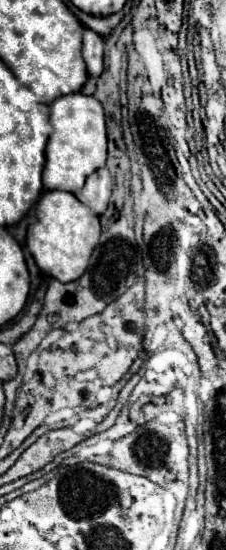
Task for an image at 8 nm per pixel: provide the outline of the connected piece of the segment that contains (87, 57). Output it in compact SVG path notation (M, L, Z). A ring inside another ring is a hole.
M85 30L83 34L83 60L91 76L101 76L103 72L103 38L93 30Z

